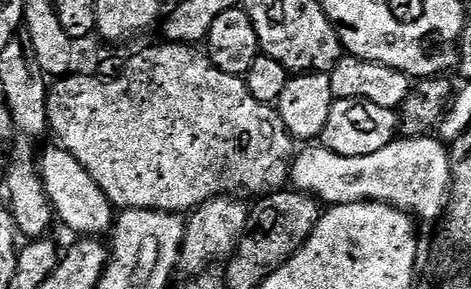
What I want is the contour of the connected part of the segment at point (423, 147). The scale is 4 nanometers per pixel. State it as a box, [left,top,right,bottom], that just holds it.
[289,137,452,220]

